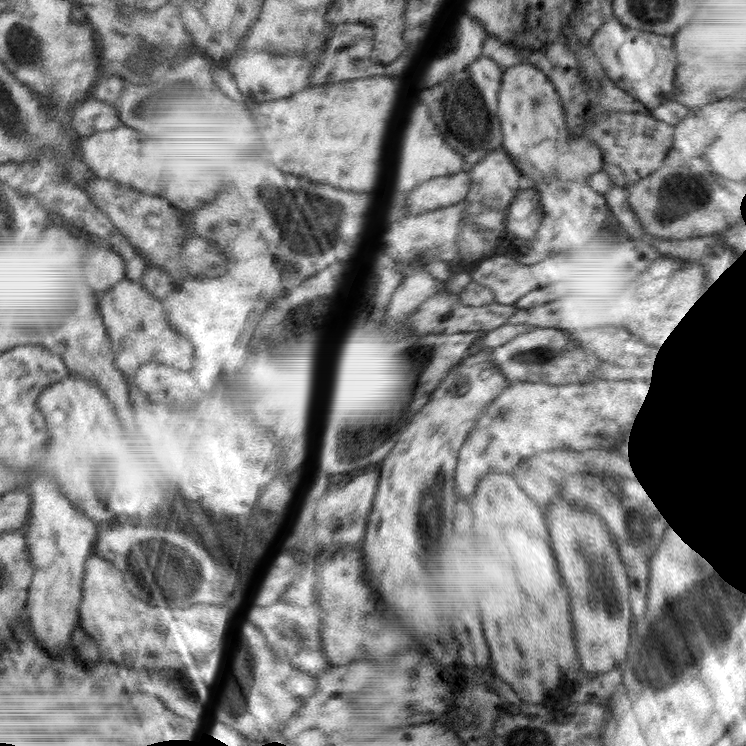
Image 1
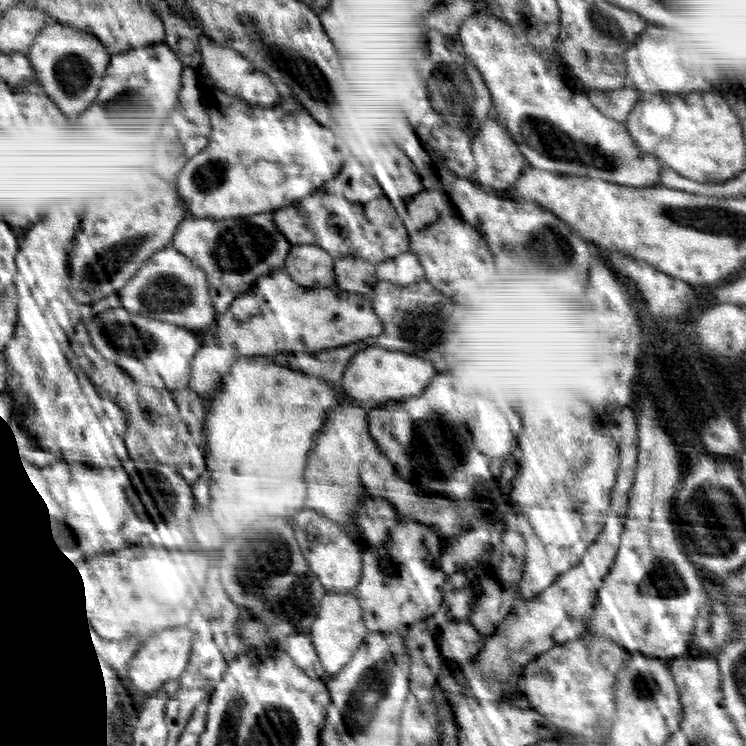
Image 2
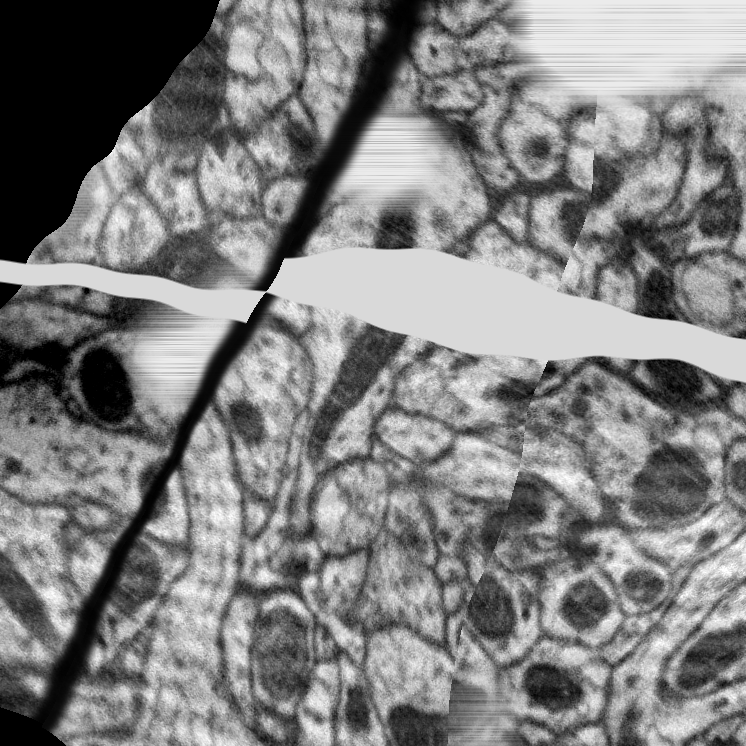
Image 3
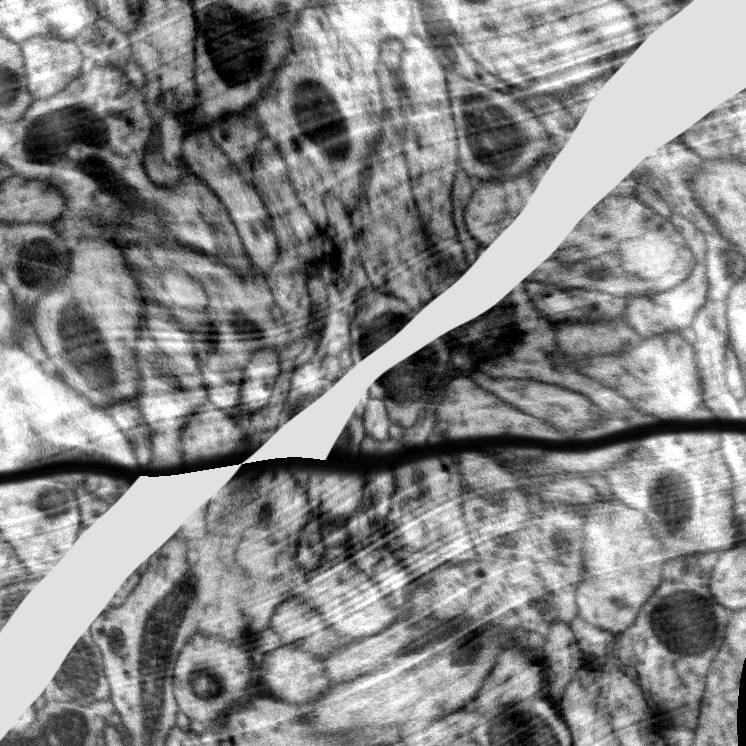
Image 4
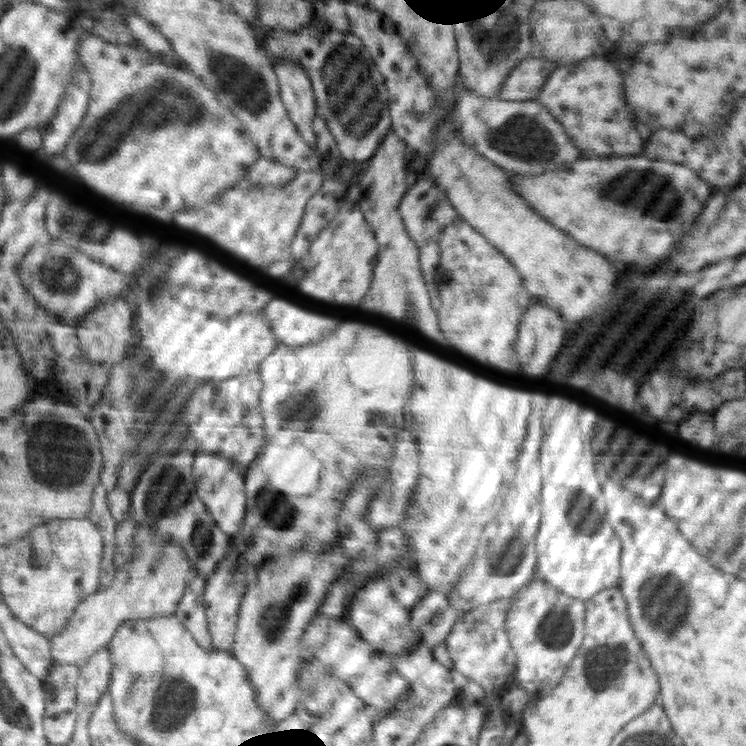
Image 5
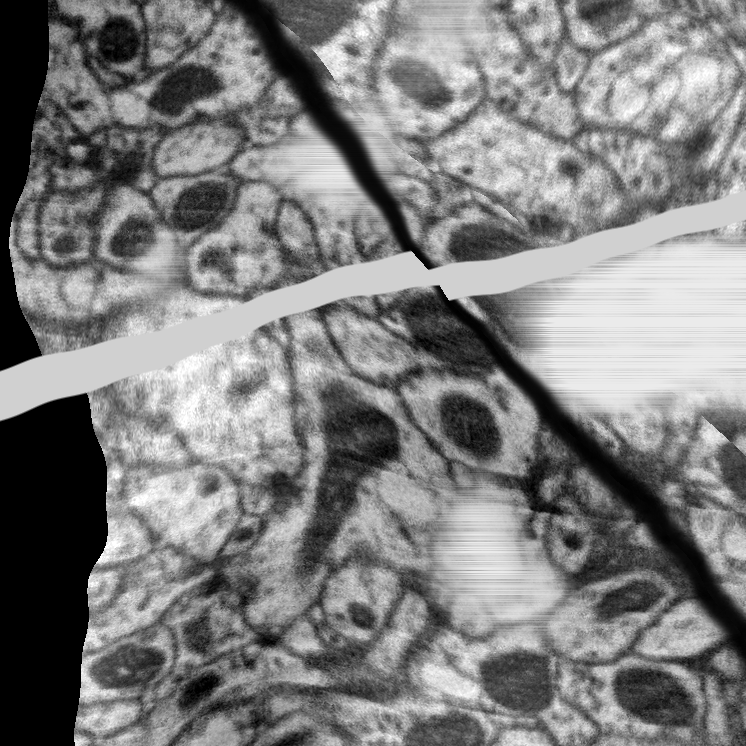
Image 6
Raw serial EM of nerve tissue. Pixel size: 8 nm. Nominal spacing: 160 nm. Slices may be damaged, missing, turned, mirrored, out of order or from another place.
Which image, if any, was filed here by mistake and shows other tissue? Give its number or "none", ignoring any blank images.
none

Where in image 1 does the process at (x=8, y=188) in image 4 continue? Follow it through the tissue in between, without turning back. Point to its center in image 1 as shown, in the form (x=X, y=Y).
(x=555, y=163)

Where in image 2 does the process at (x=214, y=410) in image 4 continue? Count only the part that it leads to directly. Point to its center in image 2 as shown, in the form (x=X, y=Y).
(x=377, y=376)

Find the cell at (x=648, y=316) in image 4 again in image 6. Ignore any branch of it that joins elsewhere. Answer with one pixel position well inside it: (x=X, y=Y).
(x=708, y=152)

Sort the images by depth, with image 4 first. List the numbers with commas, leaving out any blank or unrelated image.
4, 6, 1, 2, 5, 3

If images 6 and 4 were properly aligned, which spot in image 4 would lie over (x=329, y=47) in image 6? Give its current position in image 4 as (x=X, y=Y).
(x=268, y=71)

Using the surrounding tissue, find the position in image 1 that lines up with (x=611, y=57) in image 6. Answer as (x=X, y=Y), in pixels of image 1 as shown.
(x=533, y=528)

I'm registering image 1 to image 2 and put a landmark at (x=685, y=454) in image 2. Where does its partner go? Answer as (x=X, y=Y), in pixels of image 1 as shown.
(x=227, y=575)

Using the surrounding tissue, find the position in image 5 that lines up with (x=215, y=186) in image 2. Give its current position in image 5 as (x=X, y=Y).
(x=89, y=168)

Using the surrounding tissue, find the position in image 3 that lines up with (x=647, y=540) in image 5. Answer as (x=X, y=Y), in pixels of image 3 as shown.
(x=334, y=75)

